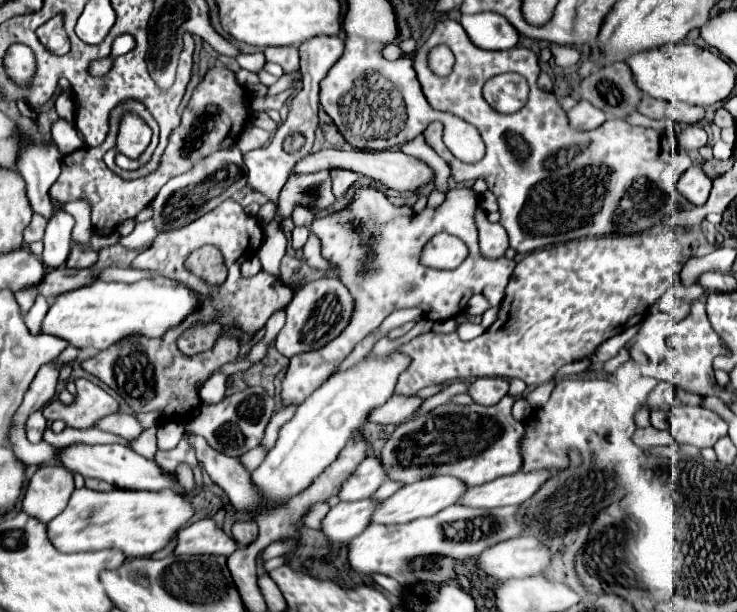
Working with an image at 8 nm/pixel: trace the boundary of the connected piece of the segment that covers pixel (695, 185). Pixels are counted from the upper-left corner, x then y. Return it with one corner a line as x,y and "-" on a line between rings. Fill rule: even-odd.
690,166
678,182
680,194
696,206
702,206
708,200
710,188
712,188
712,180
704,174
700,166

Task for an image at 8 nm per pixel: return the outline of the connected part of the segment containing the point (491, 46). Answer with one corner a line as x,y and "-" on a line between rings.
496,12
462,14
460,24
464,26
470,40
486,50
508,50
518,44
520,34

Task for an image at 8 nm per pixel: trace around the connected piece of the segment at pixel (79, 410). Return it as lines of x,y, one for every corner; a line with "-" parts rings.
76,378
76,394
70,404
56,400
50,400
44,408
42,414
46,420
64,420
66,426
76,428
76,430
90,430
96,426
96,422
108,414
120,412
118,402
106,394
100,386
92,384
86,378

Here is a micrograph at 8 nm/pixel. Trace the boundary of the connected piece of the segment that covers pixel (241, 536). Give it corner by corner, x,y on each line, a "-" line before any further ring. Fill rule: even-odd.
236,522
232,526
232,534
238,540
238,544
248,546
256,540
256,522

